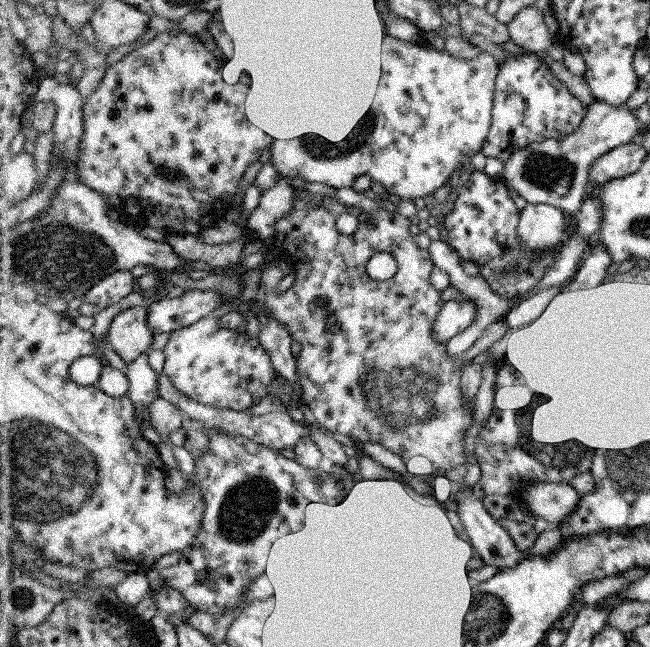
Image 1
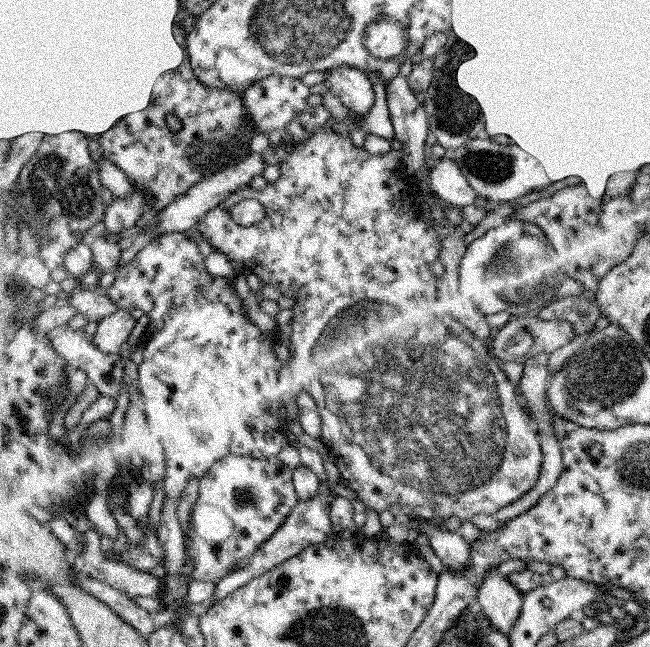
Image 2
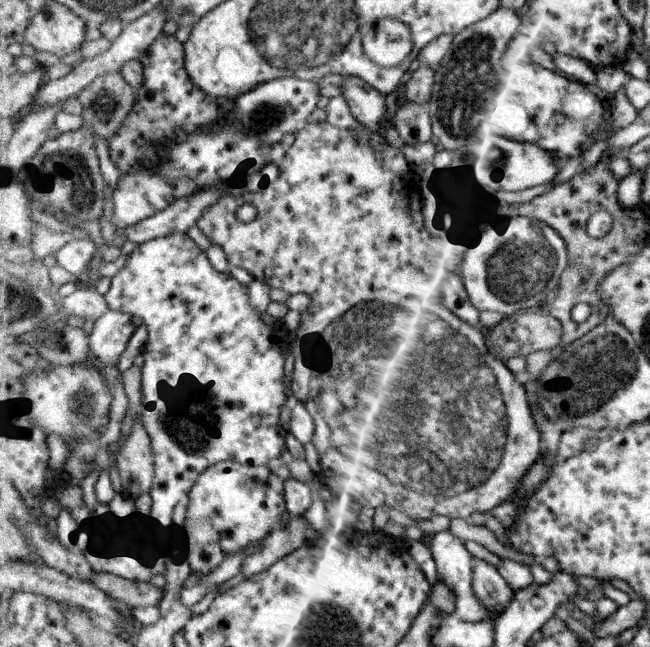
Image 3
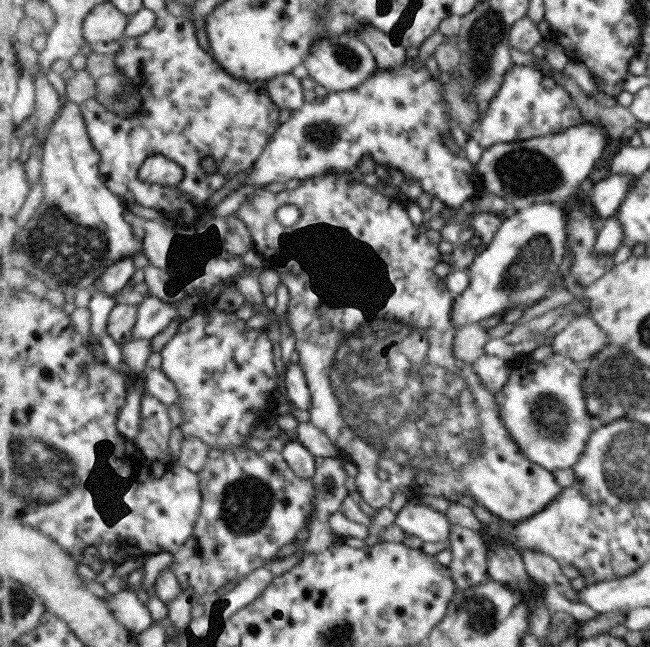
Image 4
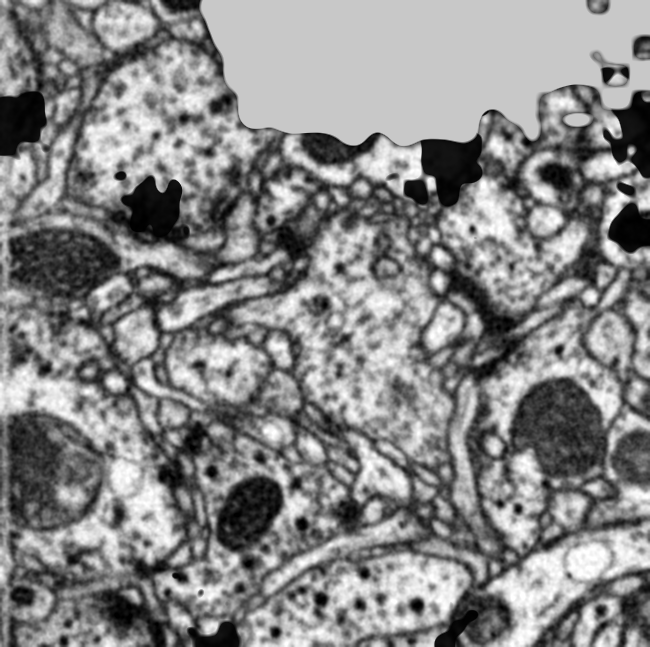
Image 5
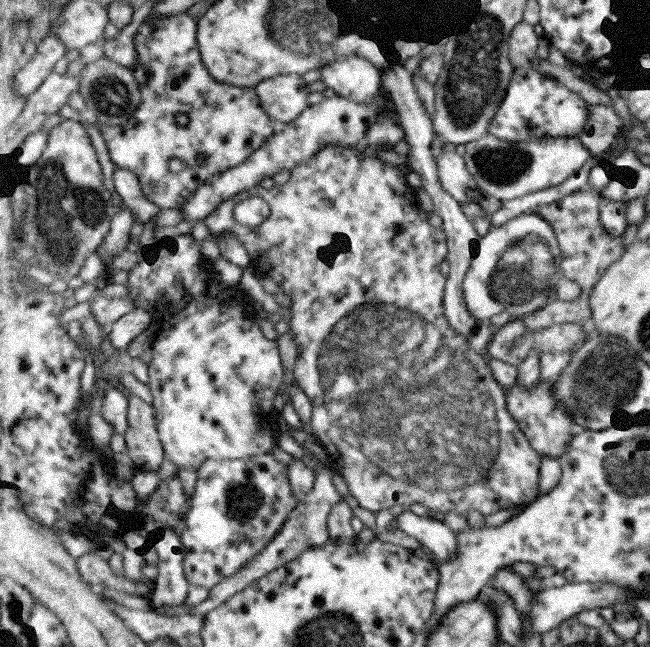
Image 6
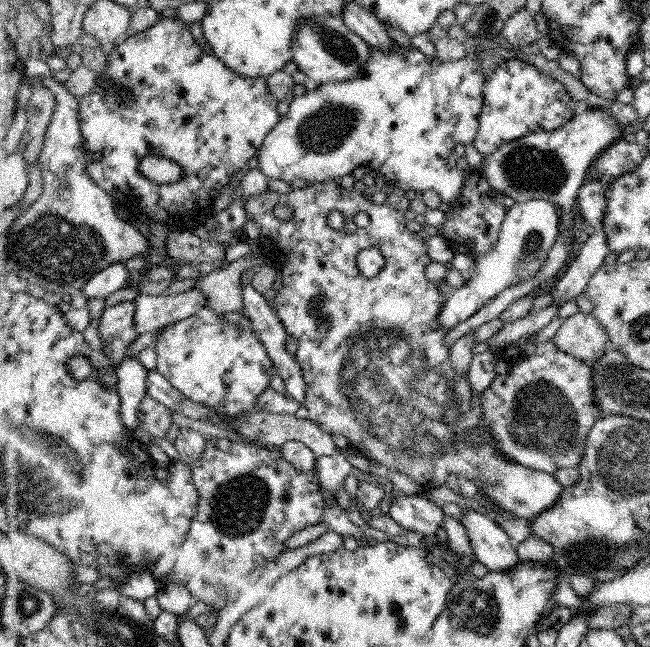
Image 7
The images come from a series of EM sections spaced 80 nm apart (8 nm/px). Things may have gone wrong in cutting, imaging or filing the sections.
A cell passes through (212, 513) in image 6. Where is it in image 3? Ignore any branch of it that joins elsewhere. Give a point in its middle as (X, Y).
(234, 506)

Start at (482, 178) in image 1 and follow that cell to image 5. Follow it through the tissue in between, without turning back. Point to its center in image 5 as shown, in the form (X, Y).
(501, 263)

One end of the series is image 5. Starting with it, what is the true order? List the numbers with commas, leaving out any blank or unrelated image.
5, 1, 7, 4, 6, 2, 3

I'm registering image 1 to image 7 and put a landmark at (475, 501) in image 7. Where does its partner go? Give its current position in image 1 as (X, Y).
(481, 504)

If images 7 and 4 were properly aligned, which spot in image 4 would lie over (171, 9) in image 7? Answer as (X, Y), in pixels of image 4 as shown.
(177, 12)

